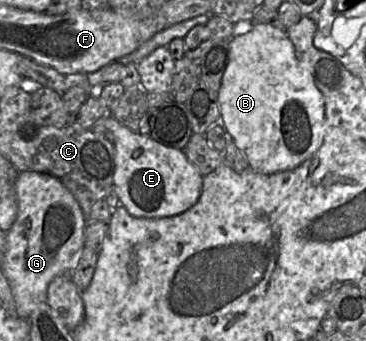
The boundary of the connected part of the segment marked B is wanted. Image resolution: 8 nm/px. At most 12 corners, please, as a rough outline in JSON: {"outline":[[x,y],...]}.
{"outline":[[283,29],[230,39],[220,123],[252,171],[315,156],[323,94]]}

